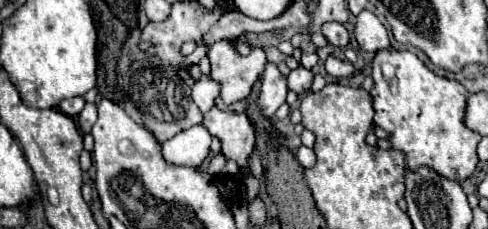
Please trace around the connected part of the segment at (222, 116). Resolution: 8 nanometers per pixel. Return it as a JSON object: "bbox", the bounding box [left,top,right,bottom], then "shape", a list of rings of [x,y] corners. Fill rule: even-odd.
{"bbox":[204,105,256,171],"shape":[[[216,105],[204,113],[204,127],[222,143],[222,155],[236,161],[240,171],[250,171],[250,159],[256,149],[256,133],[248,115],[242,111],[224,111]]]}

